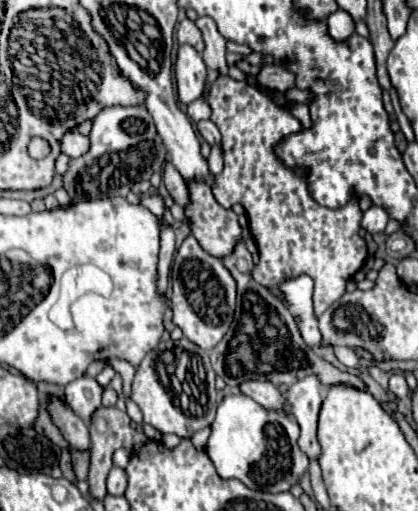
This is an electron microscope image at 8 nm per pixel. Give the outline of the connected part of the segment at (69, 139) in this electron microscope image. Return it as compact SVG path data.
M65 132L65 136L61 138L61 152L71 156L71 158L77 158L77 156L83 156L85 152L89 150L89 140L87 136L79 134L79 132Z

